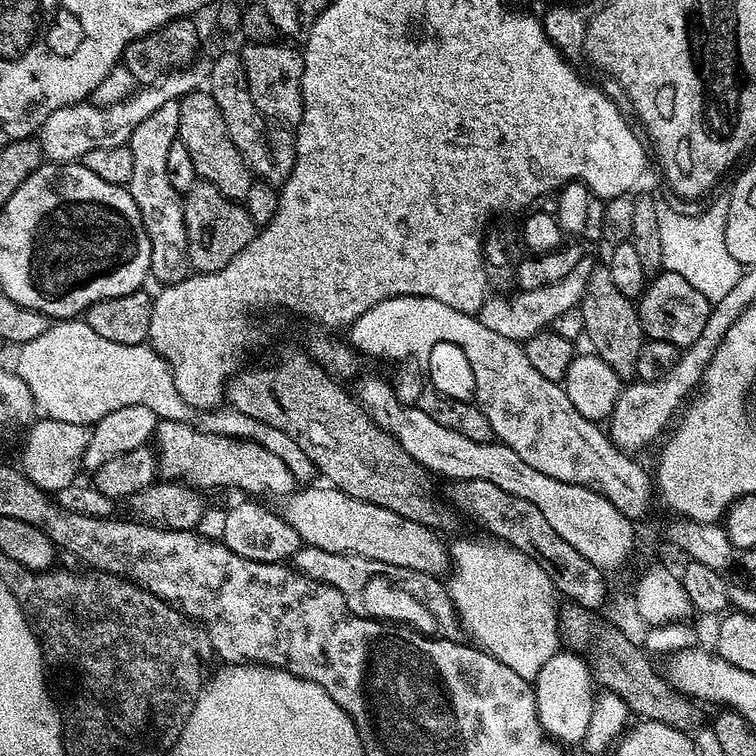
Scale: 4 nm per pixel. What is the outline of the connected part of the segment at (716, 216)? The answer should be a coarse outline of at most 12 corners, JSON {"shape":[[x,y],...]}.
{"shape":[[724,202],[701,216],[660,216],[663,267],[716,276],[705,298],[726,297],[742,275],[724,251]]}

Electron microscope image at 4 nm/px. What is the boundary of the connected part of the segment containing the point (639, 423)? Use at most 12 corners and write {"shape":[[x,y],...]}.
{"shape":[[710,325],[652,382],[625,385],[608,419],[621,451],[652,441],[703,381]]}

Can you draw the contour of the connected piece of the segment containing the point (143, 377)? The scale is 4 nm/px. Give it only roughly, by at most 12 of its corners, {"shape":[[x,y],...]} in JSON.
{"shape":[[86,320],[21,345],[18,374],[53,420],[128,405],[185,420],[168,364]]}

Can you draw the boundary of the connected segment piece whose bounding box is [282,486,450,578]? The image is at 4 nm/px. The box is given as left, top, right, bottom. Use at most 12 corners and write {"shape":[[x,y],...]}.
{"shape":[[333,486],[293,491],[305,545],[443,577],[437,533]]}

